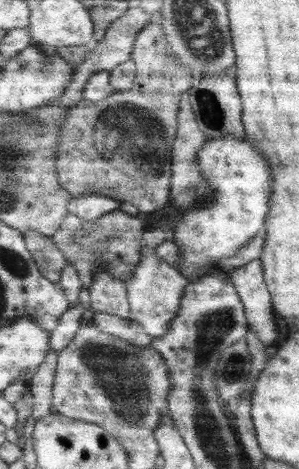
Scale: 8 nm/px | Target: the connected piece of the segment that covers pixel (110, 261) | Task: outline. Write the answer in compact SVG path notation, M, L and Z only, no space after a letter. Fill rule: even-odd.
M120 209L105 213L94 222L69 213L64 216L51 241L65 255L66 263L70 262L75 267L81 285L88 289L98 268L106 268L116 279L126 283L140 262L143 252L142 237L145 233L143 226L142 219L128 215Z

